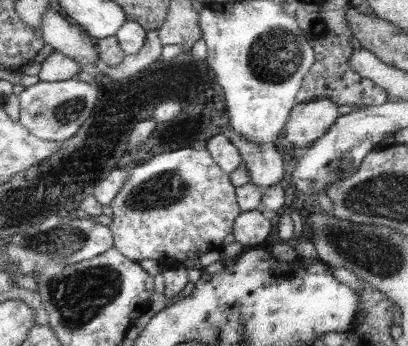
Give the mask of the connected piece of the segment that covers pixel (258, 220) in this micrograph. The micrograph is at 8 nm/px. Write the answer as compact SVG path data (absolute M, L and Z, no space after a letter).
M262 208L243 212L237 219L233 236L246 249L264 246L264 242L272 236L270 214Z

